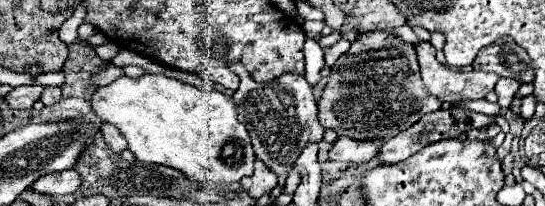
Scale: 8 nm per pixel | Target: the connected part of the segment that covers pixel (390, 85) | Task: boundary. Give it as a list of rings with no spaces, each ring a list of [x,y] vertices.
[[[363,31],[351,49],[339,57],[329,75],[329,83],[319,99],[319,123],[325,129],[333,129],[339,137],[351,137],[361,141],[391,139],[403,129],[415,125],[425,113],[441,109],[441,101],[435,99],[427,87],[423,87],[419,61],[415,57],[415,47],[405,43],[391,31]]]

